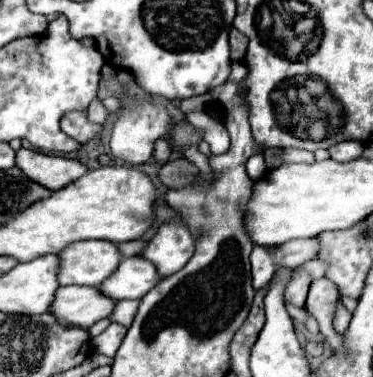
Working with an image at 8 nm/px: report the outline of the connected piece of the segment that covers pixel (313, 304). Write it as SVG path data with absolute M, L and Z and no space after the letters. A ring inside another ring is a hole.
M319 278L319 280L311 282L305 308L317 318L319 330L327 338L327 342L331 344L333 350L341 350L341 334L337 334L331 324L333 306L337 302L339 302L339 294L337 294L337 286L333 286L333 282L329 282L327 278Z

